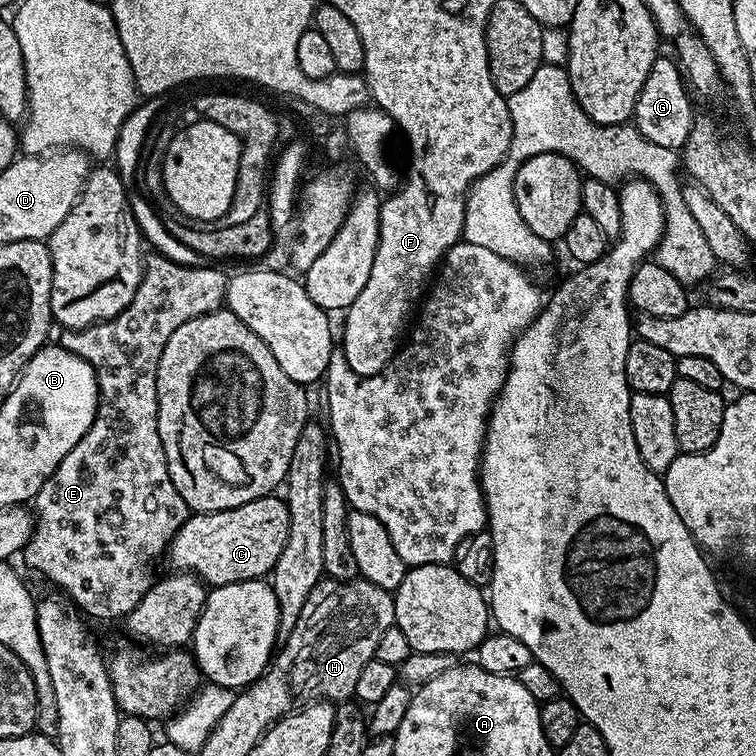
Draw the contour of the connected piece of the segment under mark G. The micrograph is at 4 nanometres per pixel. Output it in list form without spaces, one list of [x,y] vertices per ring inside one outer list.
[[[664,54],[657,55],[654,66],[650,66],[650,74],[646,74],[646,82],[642,82],[642,90],[636,99],[634,126],[657,146],[683,149],[694,123],[691,99],[693,100],[693,97],[686,87],[677,61],[672,58],[667,60]]]

